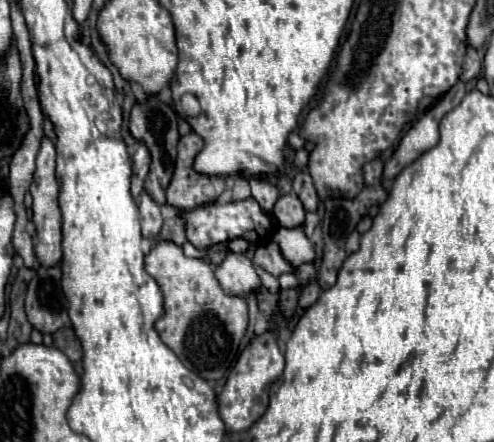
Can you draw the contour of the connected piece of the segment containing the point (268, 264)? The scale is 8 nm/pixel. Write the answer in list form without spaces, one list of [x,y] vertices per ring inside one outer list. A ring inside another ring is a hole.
[[[268,242],[264,246],[260,246],[252,258],[252,262],[256,266],[260,266],[262,270],[274,274],[274,276],[280,276],[284,272],[294,272],[294,268],[282,258],[282,252],[278,250],[278,244],[276,242]]]

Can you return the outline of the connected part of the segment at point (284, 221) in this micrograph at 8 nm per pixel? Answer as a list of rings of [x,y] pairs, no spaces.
[[[286,194],[282,198],[276,200],[274,208],[272,208],[272,216],[278,224],[286,226],[286,228],[298,228],[304,224],[304,206],[298,200],[296,194]]]

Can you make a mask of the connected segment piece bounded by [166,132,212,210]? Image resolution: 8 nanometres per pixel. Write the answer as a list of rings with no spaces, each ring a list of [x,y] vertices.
[[[190,132],[178,142],[178,158],[174,178],[166,190],[168,204],[178,210],[190,210],[202,204],[210,204],[212,198],[206,192],[208,176],[194,170],[194,158],[202,150],[204,142],[196,132]]]

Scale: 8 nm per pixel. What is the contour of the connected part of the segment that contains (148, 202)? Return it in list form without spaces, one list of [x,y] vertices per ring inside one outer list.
[[[144,192],[140,198],[140,226],[142,226],[142,234],[146,238],[156,238],[160,228],[162,228],[162,214],[160,214],[160,206]]]

